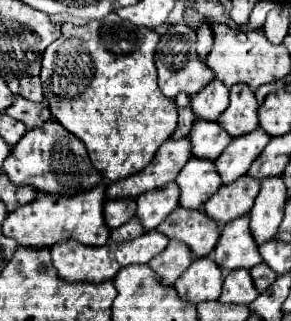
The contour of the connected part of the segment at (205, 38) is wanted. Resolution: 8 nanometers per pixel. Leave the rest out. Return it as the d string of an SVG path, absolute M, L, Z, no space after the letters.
M202 23L200 25L200 31L198 31L198 51L200 51L200 59L206 59L208 47L212 47L212 33L210 33L210 27Z

